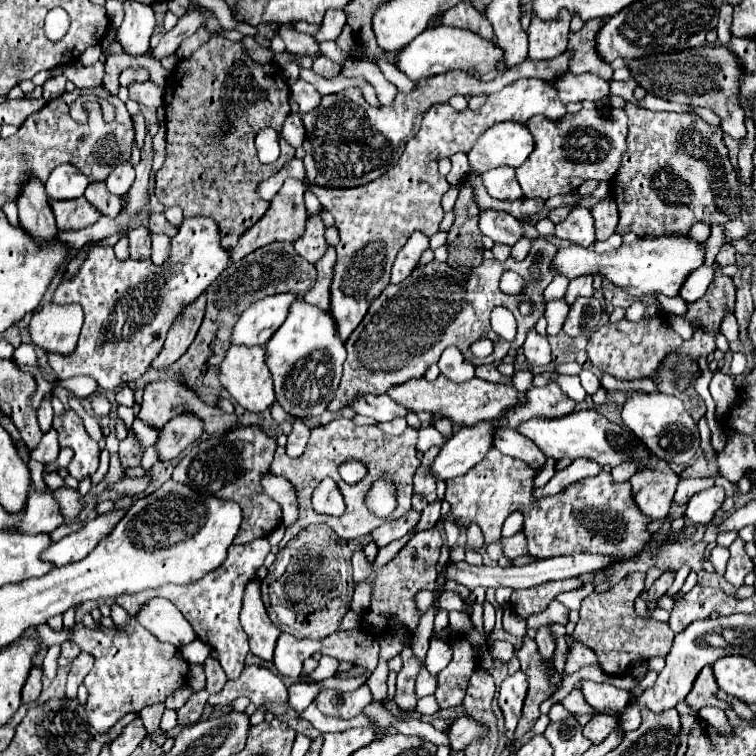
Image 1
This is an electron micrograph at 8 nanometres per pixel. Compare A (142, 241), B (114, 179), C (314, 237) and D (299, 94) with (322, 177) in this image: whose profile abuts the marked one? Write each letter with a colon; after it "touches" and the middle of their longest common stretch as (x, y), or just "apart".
A: apart
B: apart
C: apart
D: touches (314, 107)

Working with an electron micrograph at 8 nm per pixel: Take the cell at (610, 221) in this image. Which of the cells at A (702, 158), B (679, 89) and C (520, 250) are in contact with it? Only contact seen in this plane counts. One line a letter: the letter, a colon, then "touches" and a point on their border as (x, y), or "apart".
A: touches (617, 213)
B: apart
C: apart

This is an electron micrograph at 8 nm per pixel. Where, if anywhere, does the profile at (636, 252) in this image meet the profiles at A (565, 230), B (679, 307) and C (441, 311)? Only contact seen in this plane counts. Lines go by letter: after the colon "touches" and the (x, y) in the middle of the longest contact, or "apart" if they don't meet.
A: touches (581, 246)
B: touches (664, 295)
C: touches (551, 262)

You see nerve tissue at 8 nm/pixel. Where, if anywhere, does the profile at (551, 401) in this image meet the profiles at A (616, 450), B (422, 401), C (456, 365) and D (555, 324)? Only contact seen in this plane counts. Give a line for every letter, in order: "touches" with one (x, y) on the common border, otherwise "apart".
A: touches (544, 418)
B: touches (510, 409)
C: apart
D: apart

